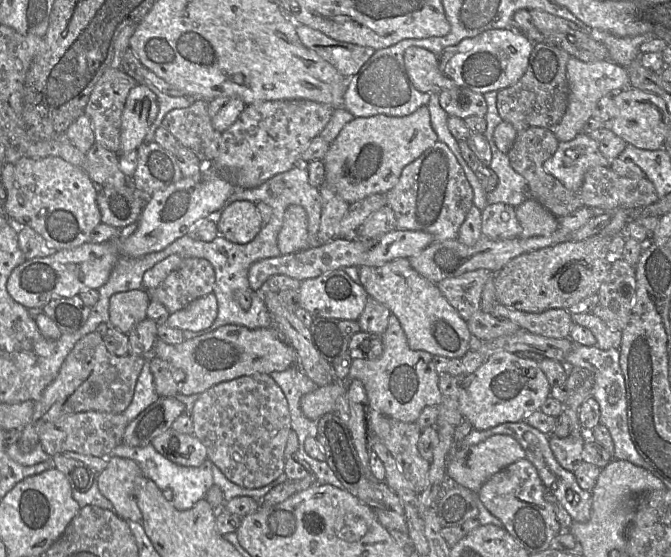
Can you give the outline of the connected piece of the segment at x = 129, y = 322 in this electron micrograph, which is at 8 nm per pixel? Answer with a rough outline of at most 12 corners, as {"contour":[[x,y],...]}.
{"contour":[[144,289],[112,295],[110,325],[128,335],[147,318]]}

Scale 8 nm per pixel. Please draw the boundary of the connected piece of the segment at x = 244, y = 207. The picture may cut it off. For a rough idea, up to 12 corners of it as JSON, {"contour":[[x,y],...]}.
{"contour":[[235,201],[215,217],[219,234],[247,244],[263,223],[250,201]]}

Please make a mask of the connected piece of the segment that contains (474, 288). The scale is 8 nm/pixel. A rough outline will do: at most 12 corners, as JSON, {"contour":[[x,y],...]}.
{"contour":[[477,269],[436,285],[467,322],[492,272]]}

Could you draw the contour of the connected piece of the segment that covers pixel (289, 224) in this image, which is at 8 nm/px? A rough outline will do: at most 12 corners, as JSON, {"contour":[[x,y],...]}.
{"contour":[[302,206],[285,210],[277,242],[281,255],[309,248]]}

